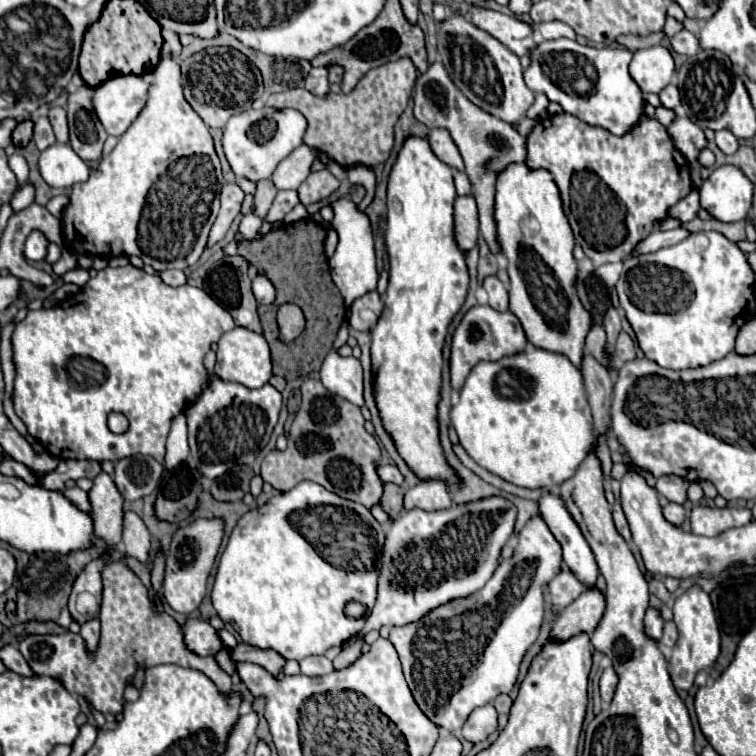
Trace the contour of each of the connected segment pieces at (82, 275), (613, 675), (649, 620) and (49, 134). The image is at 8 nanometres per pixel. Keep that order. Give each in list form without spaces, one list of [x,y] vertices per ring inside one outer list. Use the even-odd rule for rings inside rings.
[[[83,268],[69,270],[69,272],[63,276],[63,280],[65,280],[67,284],[77,284],[79,288],[83,288],[83,286],[87,284],[87,280],[89,280],[89,272],[83,270]]]
[[[607,668],[605,672],[603,672],[603,676],[601,676],[601,698],[605,700],[605,702],[611,702],[611,698],[613,698],[613,694],[615,694],[615,688],[617,688],[617,682],[619,682],[619,676],[617,676],[617,672],[615,672],[615,668]]]
[[[655,608],[647,610],[645,616],[645,634],[651,640],[661,640],[661,628],[663,628],[663,618],[659,616],[659,612]]]
[[[39,116],[33,124],[35,124],[35,128],[33,128],[33,140],[35,140],[39,150],[45,150],[51,144],[55,144],[55,134],[53,134],[53,128],[51,128],[47,116]]]

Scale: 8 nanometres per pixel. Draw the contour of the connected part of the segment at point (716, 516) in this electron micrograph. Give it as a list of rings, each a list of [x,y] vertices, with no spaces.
[[[701,504],[691,508],[691,532],[699,536],[717,536],[729,528],[745,526],[751,520],[749,508],[711,508]]]

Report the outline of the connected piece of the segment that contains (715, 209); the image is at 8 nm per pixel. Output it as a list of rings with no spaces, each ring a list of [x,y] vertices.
[[[719,166],[701,184],[701,208],[705,208],[719,222],[745,220],[751,198],[753,182],[735,166]]]

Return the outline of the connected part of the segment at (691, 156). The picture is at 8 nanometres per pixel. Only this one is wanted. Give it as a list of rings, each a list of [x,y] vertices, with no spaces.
[[[677,116],[673,124],[667,128],[675,148],[687,156],[687,160],[697,160],[705,142],[705,132],[693,124],[687,116]]]

